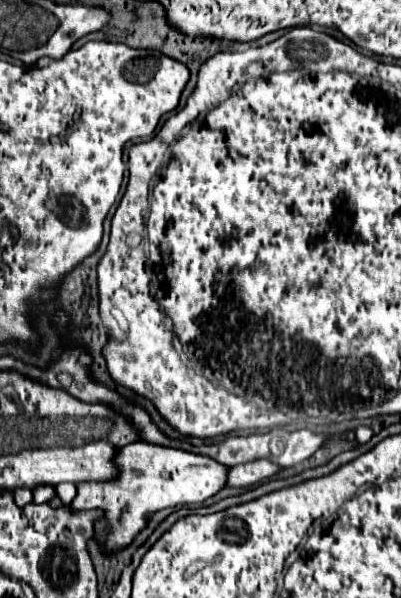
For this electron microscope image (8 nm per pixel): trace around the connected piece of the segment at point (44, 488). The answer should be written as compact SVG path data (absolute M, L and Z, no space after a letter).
M42 485L33 491L33 502L36 504L46 503L55 496L55 487L50 485Z

